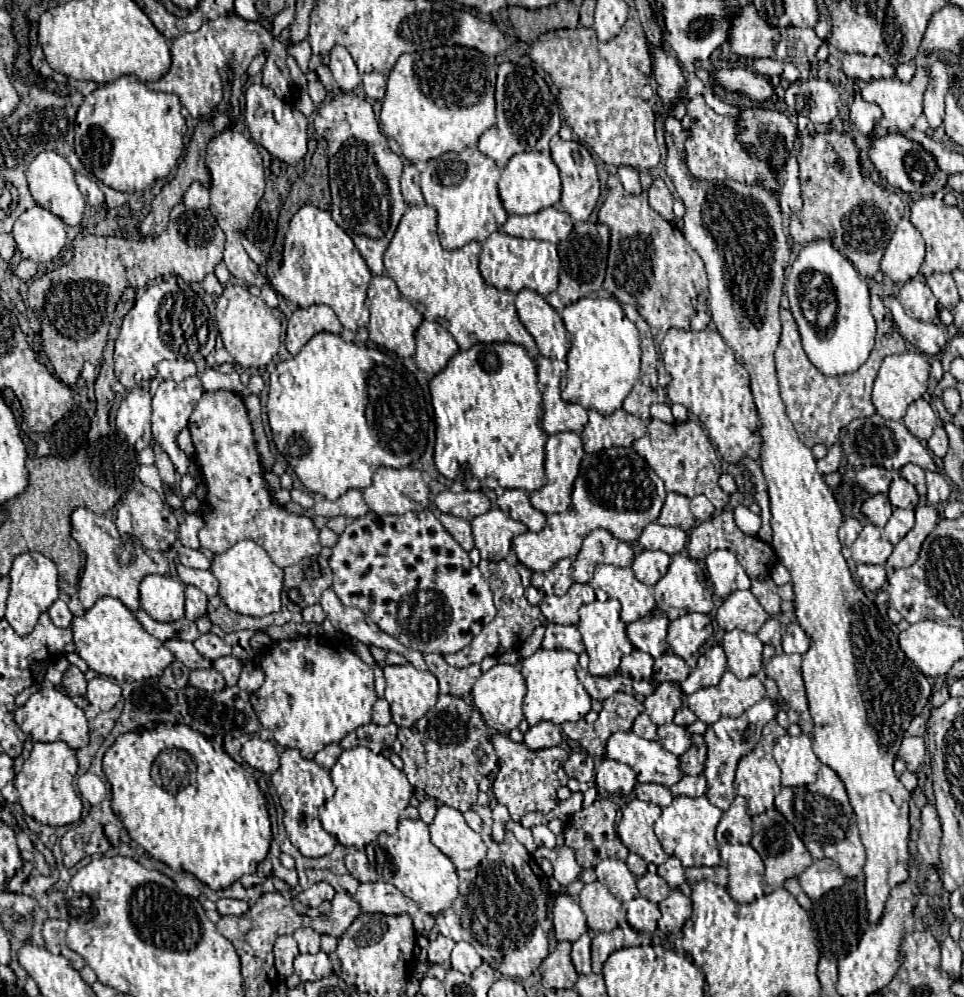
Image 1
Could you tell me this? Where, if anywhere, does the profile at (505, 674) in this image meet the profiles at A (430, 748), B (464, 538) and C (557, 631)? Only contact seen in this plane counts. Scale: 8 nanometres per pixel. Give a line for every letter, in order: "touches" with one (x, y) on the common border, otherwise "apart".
A: touches (480, 713)
B: apart
C: apart

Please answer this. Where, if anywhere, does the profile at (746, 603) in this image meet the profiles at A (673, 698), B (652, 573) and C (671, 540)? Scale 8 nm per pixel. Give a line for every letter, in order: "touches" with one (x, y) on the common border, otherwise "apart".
A: apart
B: apart
C: apart

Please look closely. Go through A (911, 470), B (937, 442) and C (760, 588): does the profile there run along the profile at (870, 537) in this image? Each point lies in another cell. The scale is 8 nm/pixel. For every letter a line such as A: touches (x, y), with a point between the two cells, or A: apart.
A: apart
B: apart
C: apart

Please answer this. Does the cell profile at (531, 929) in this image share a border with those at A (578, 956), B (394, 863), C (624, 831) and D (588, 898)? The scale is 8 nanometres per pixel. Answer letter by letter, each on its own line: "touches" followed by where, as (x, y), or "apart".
A: apart
B: touches (456, 898)
C: apart
D: apart

